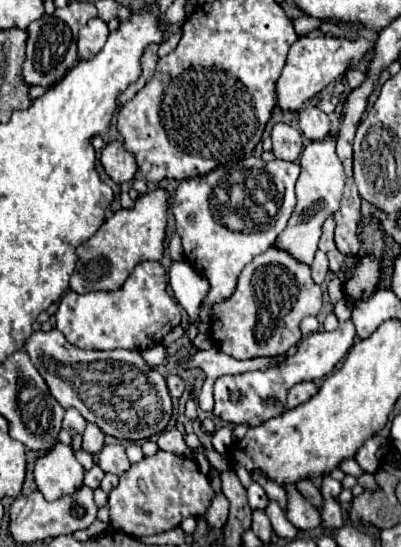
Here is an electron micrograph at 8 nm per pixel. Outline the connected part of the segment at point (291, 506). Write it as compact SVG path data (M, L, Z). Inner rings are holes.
M287 483L283 485L285 493L287 493L287 509L285 509L285 515L287 519L297 527L297 529L317 529L321 527L321 511L311 505L299 491L295 485Z

